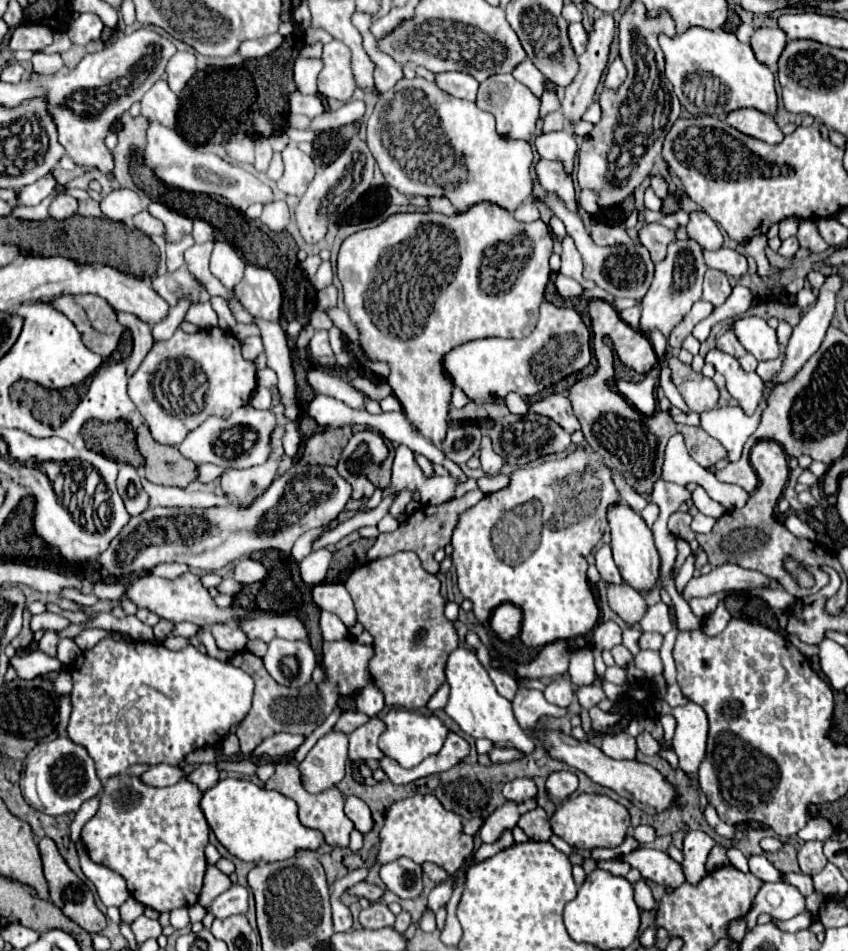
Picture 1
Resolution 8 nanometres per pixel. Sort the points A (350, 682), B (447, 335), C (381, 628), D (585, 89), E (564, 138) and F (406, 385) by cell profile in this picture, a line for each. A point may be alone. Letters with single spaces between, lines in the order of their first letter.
A
B F
C
D
E

